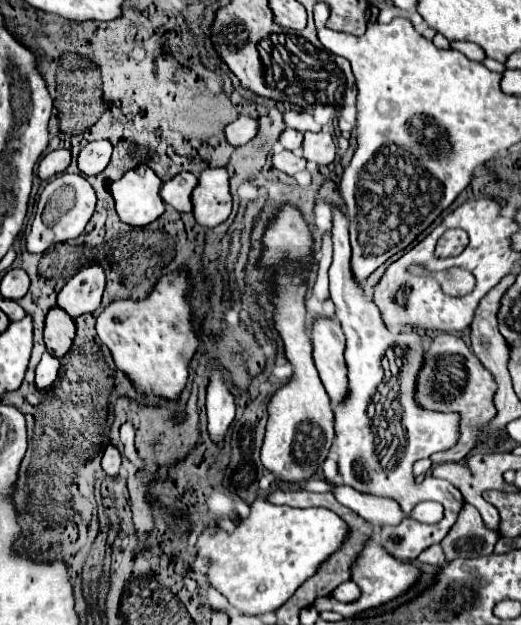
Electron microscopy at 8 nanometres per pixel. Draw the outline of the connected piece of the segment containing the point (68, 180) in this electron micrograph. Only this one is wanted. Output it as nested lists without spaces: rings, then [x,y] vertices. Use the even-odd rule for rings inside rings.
[[[80,174],[54,176],[40,194],[38,210],[36,210],[30,234],[26,236],[26,250],[30,254],[44,254],[50,246],[54,246],[58,242],[78,238],[78,234],[82,234],[84,226],[92,218],[94,204],[96,204],[94,188],[88,184],[88,180],[84,176],[80,176]]]

